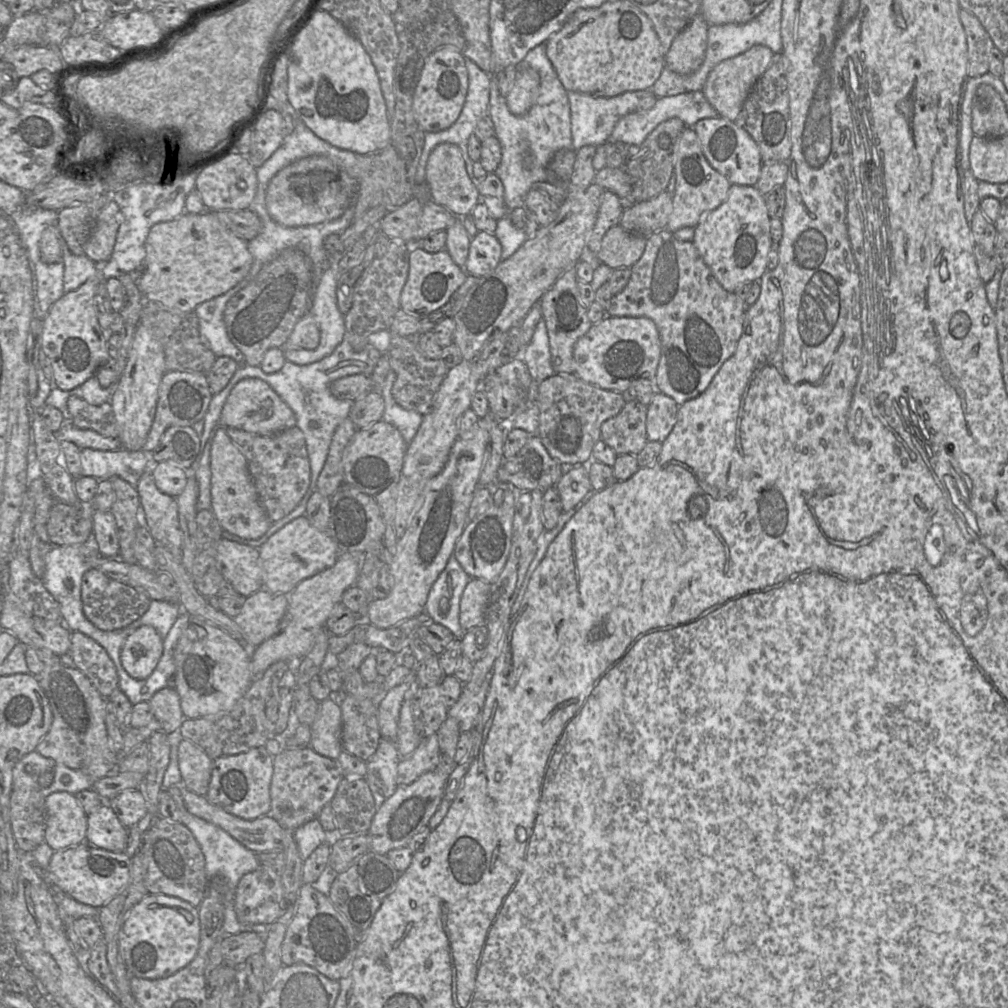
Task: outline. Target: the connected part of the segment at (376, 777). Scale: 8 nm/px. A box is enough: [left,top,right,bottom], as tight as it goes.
[364,738,401,809]

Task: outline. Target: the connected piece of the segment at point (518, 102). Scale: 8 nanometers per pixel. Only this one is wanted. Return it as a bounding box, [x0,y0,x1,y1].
[506,68,540,116]

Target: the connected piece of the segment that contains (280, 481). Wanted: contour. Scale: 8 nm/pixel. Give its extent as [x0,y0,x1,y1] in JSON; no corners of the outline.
[225,427,311,522]

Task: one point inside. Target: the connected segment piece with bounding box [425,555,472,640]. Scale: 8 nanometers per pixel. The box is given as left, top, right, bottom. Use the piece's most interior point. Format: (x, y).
(443, 602)

